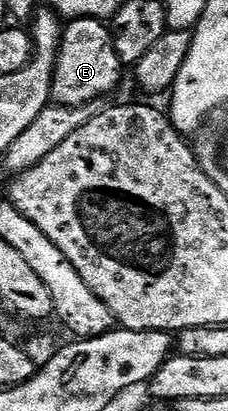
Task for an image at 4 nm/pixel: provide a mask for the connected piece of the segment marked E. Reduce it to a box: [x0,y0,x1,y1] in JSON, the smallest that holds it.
[51,17,125,107]

